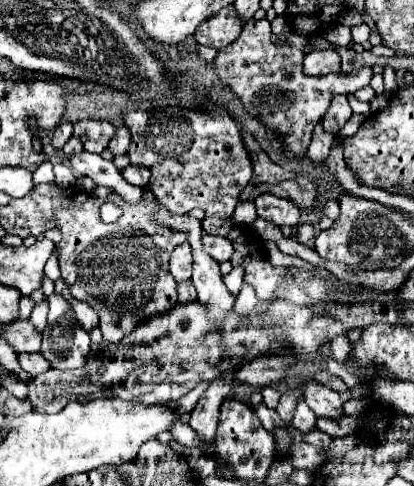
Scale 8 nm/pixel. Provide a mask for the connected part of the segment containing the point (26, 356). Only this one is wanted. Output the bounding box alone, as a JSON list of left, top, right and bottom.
[18,353,50,377]

